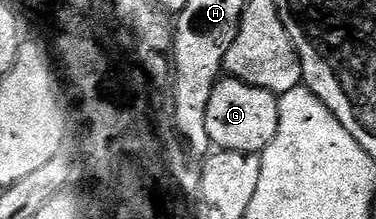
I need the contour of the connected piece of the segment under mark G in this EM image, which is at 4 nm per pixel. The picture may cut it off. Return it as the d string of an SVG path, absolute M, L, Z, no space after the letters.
M217 80L206 110L208 138L217 149L259 154L274 138L279 121L277 93L256 88L241 80Z

